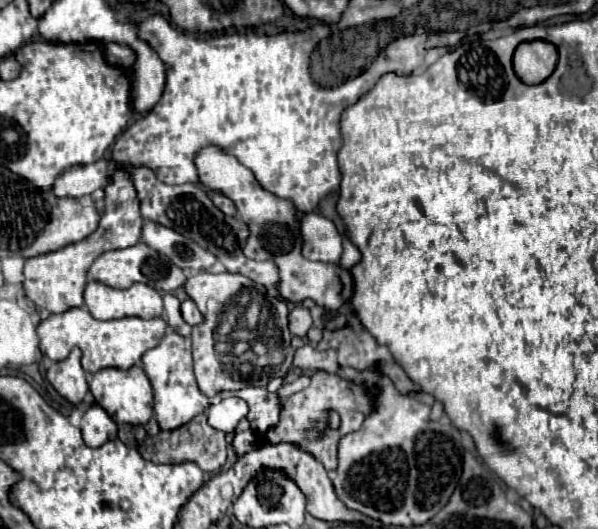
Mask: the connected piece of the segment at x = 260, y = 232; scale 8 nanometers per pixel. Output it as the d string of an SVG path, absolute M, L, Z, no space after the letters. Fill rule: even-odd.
M209 145L203 147L195 155L195 167L199 173L199 181L215 191L221 191L227 195L235 207L239 217L249 225L251 235L247 241L247 247L243 249L247 259L255 261L265 261L273 259L279 267L279 295L291 303L301 303L303 299L313 299L319 307L325 311L337 311L343 303L347 303L353 295L353 277L349 271L341 269L339 265L331 263L319 263L319 261L309 261L303 259L301 255L301 235L299 235L299 219L297 219L297 209L269 191L261 189L261 185L255 181L253 173L241 165L233 155L225 153L223 149Z

